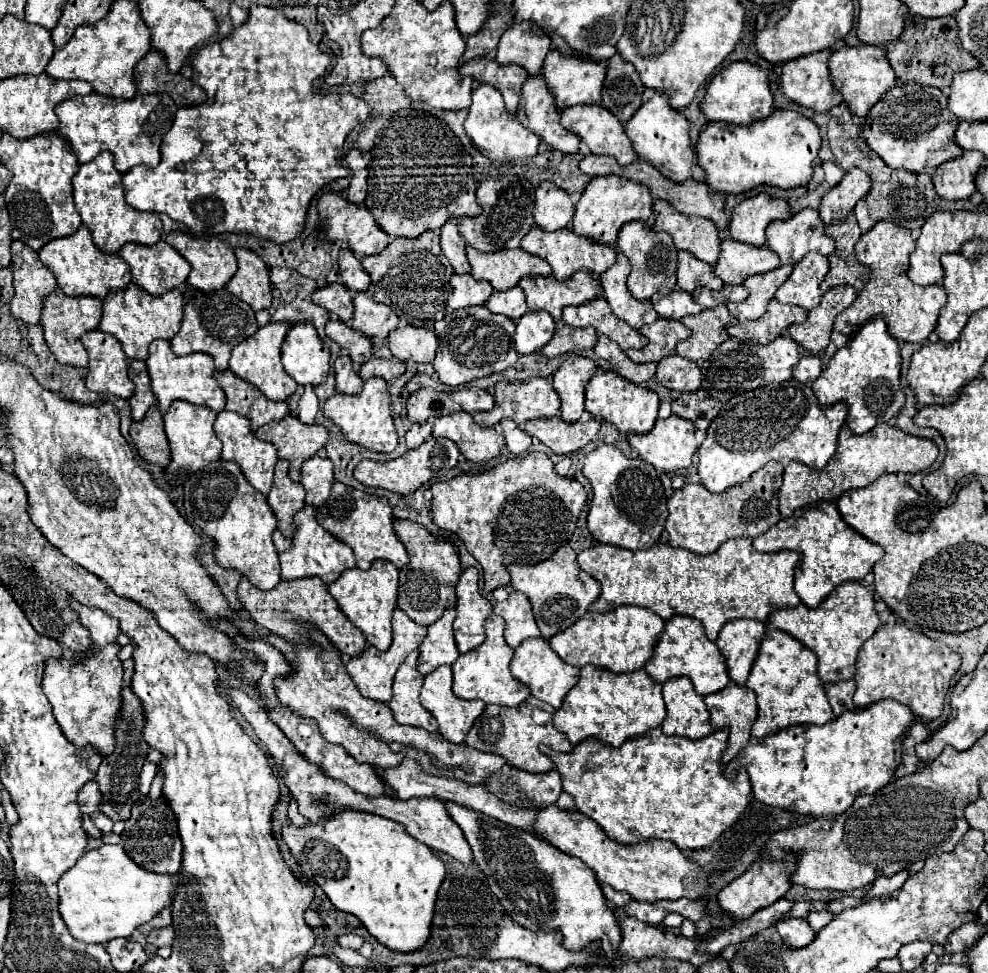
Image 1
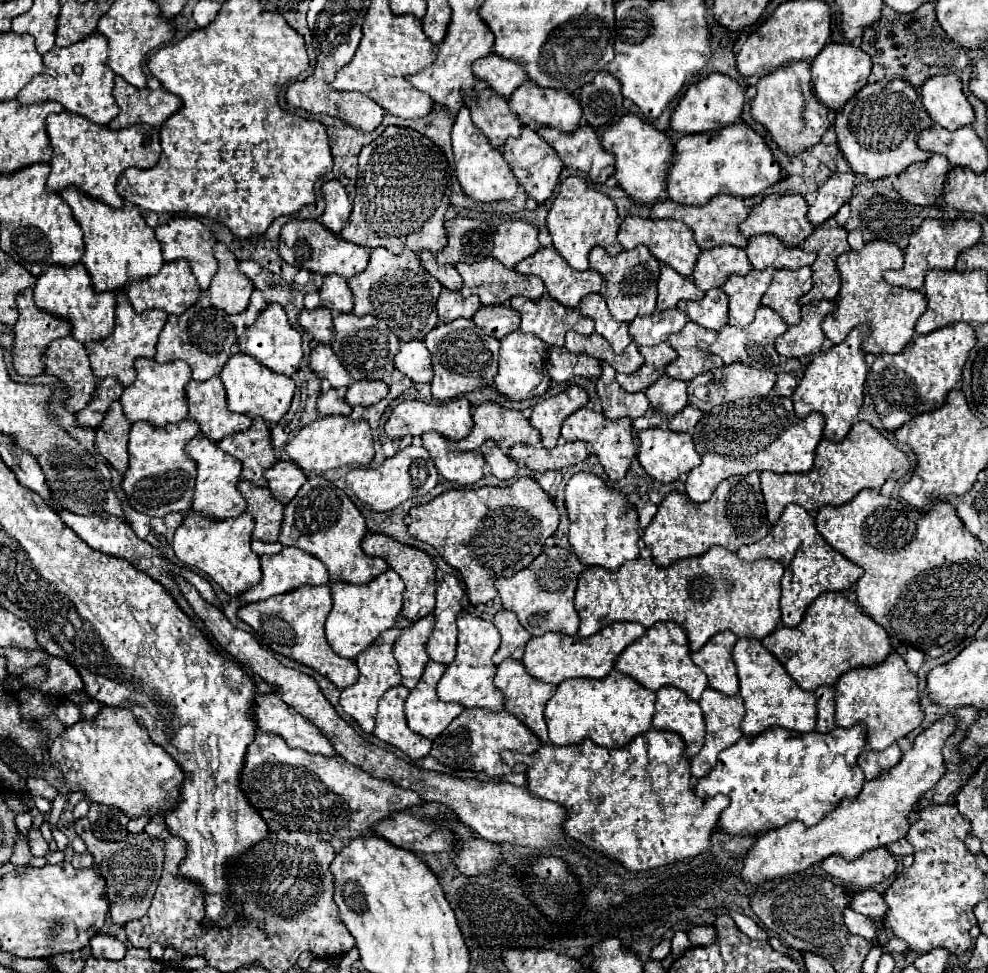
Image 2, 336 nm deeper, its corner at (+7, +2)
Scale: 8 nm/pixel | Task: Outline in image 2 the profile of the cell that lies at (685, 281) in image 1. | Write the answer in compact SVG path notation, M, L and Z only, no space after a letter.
M662 266L658 278L658 306L656 310L668 310L678 304L678 300L700 300L704 292L698 290L692 278L682 278L670 266Z

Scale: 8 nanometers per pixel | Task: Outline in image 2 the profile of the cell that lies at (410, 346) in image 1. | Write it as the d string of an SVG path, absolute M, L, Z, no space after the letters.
M412 340L400 346L400 352L394 358L394 366L406 374L412 382L430 382L432 380L432 362L430 352L422 340Z

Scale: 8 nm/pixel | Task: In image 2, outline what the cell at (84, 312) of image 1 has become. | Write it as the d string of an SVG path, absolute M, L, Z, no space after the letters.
M26 288L16 298L20 318L14 326L16 342L14 342L14 368L20 376L38 376L44 372L44 354L52 340L64 338L70 334L70 322L64 322L64 318L54 318L46 314L44 310L38 310L38 306L32 300L32 288Z

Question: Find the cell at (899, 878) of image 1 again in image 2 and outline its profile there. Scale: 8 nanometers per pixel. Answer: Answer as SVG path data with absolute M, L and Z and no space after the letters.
M902 838L902 840L898 840L898 842L892 842L890 846L886 846L894 856L906 856L906 854L912 854L914 850L912 850L912 846L910 846L910 842L906 840L906 838Z

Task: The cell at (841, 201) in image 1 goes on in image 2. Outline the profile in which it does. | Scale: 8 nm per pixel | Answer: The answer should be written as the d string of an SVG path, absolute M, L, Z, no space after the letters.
M834 172L826 180L826 184L818 190L814 204L808 208L808 220L814 226L826 222L826 218L832 218L840 206L852 198L854 178L854 172Z

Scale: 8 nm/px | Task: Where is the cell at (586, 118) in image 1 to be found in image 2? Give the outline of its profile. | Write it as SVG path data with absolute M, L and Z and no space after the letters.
M590 124L580 126L572 134L562 134L554 128L540 128L538 134L558 152L564 166L588 172L594 184L604 184L614 174L614 154L602 150L600 138Z

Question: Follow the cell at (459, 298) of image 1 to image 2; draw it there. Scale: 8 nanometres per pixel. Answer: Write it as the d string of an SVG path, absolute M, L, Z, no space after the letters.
M443 288L436 302L438 320L440 322L452 322L456 318L472 318L480 306L482 304L474 296L462 298L460 292Z

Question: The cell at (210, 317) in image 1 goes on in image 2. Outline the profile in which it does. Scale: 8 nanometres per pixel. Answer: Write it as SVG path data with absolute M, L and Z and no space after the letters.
M198 304L190 306L180 316L168 316L164 330L160 332L160 340L156 346L156 362L174 362L184 360L192 368L194 380L208 380L222 372L226 360L232 354L232 346L236 344L236 328L230 322L230 314L224 310L218 310L214 306L202 308Z

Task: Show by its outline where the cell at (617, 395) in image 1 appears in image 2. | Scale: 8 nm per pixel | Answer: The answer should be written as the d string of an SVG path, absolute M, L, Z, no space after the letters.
M584 406L582 410L576 410L576 414L570 414L570 418L566 418L566 422L562 424L562 436L564 440L584 440L590 446L590 452L594 452L600 458L610 480L620 480L626 476L630 466L630 456L636 456L636 450L638 450L630 418L610 420L600 410L594 410L594 408L590 410L588 406Z

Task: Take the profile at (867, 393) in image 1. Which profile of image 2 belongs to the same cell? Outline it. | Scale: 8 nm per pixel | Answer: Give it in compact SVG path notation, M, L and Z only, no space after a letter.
M858 324L844 342L832 346L826 352L820 352L806 368L796 392L792 394L794 412L798 418L804 418L810 412L822 412L826 414L826 426L824 426L824 438L830 442L838 442L846 438L850 428L858 422L858 412L864 404L864 388L866 388L866 374L868 366L864 360L862 342L870 336L868 324Z

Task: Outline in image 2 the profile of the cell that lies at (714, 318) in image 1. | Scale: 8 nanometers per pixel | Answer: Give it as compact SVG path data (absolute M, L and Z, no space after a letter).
M688 322L678 334L672 334L668 338L668 342L678 352L678 358L666 368L666 374L670 378L690 382L694 376L724 364L722 358L698 346L704 340L704 334L706 334L706 328L698 326L696 322Z

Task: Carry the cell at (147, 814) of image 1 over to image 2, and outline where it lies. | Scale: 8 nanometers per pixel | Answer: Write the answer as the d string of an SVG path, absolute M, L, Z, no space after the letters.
M85 817L75 822L75 830L86 842L88 852L94 856L94 864L100 866L102 876L108 884L108 898L110 898L110 918L112 922L124 926L130 920L142 918L152 902L156 892L162 864L164 864L164 840L154 840L148 832L142 834L128 834L126 840L120 842L102 842L94 838L90 822Z

